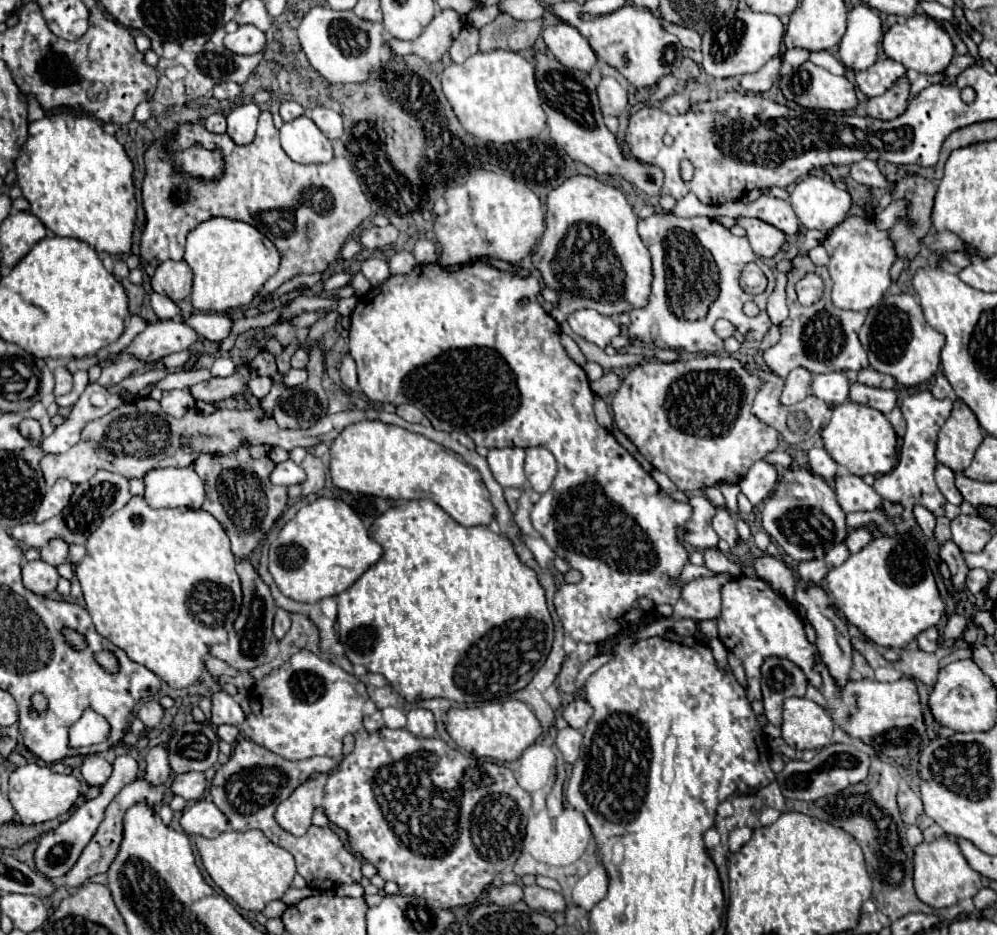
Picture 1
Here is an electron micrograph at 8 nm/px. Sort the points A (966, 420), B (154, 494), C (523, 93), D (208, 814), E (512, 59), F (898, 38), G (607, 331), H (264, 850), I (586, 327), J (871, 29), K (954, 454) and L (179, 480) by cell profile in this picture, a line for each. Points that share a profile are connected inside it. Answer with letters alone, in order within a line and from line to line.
A K
B L
C E
D
F
G I
H
J

